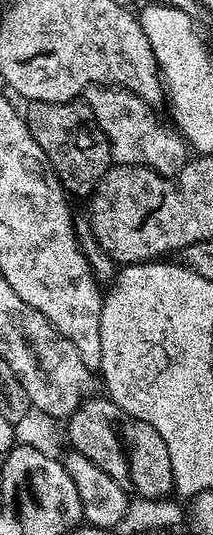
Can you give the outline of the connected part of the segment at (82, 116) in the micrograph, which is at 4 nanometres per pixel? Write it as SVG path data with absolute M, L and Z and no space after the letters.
M83 101L31 103L28 108L28 111L25 111L25 118L29 133L43 150L43 158L62 183L64 192L72 196L90 196L99 184L99 178L113 163L107 135L95 126L91 108Z

